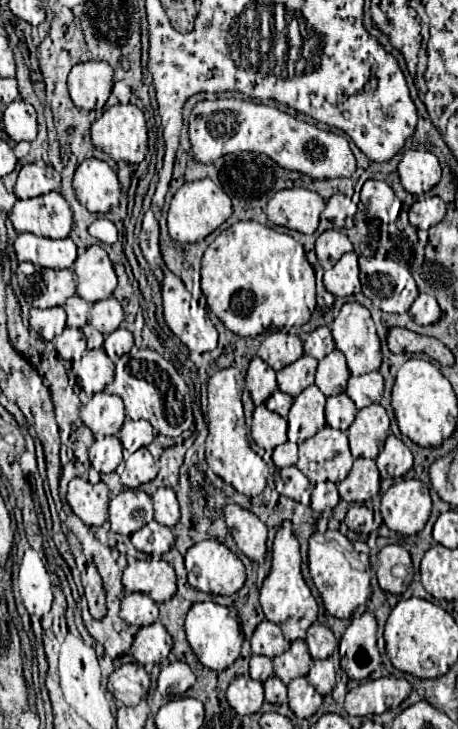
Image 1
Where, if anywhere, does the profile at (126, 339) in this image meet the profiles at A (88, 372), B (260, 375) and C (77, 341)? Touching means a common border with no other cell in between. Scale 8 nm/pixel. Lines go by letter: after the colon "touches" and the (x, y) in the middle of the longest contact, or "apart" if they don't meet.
A: touches (107, 354)
B: apart
C: apart

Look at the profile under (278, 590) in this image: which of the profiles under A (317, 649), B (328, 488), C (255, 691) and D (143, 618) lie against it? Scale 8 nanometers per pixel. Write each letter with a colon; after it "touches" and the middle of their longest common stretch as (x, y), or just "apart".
A: touches (309, 627)
B: apart
C: apart
D: apart

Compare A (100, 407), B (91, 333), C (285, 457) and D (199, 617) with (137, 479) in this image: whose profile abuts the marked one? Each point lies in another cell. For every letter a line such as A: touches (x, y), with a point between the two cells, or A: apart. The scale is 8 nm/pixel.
A: apart
B: apart
C: apart
D: apart

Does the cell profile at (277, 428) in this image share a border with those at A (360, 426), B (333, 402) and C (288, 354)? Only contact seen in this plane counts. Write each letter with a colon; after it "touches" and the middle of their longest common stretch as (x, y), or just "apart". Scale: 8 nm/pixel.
A: apart
B: apart
C: apart

